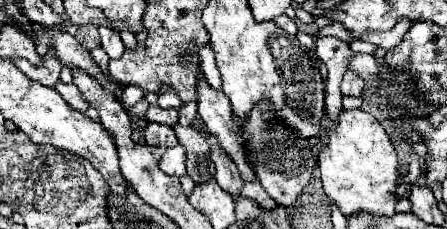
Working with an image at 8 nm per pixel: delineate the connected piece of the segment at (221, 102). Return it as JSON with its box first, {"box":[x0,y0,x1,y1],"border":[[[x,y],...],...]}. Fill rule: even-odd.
{"box":[197,72,255,180],"border":[[[203,72],[197,78],[197,108],[199,118],[203,124],[207,124],[209,132],[219,138],[225,152],[231,156],[231,160],[237,164],[243,180],[255,180],[251,166],[245,160],[243,152],[243,140],[235,134],[235,126],[231,120],[231,104],[223,90],[215,90],[207,84]]]}

